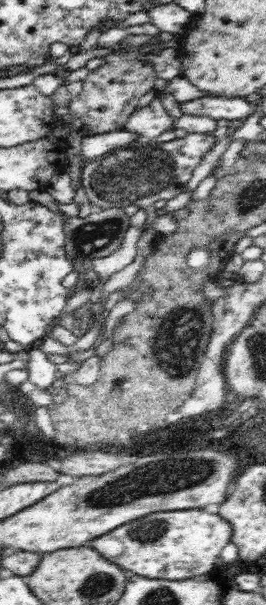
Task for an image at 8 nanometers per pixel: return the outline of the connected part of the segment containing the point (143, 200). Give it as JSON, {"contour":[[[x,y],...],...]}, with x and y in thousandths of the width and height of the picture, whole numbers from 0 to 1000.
{"contour":[[[707,220],[695,226],[620,235],[598,235],[586,230],[556,235],[508,230],[500,236],[462,245],[410,248],[395,256],[353,263],[350,268],[316,268],[305,276],[301,309],[320,317],[342,344],[410,345],[425,339],[466,340],[485,337],[504,339],[515,347],[545,347],[602,329],[635,331],[692,319],[726,279],[748,273],[752,260],[778,253],[797,236],[801,220],[786,220],[786,223]]]}

